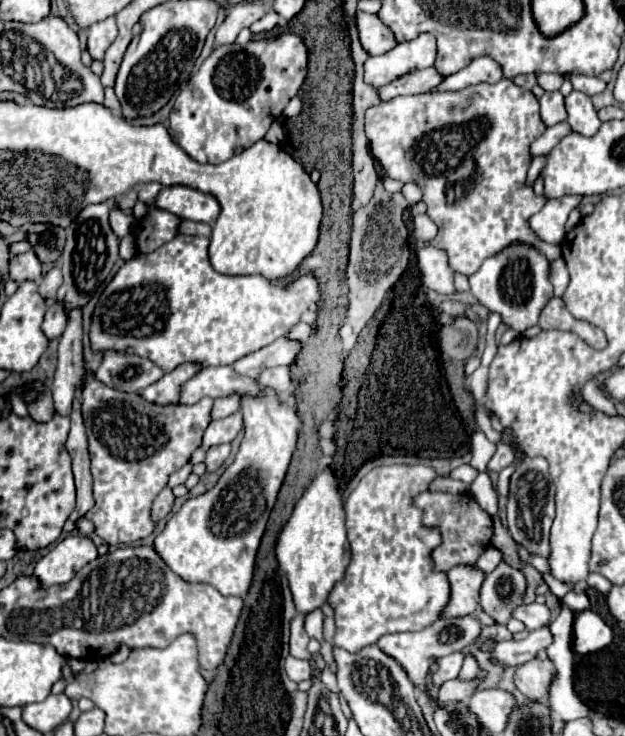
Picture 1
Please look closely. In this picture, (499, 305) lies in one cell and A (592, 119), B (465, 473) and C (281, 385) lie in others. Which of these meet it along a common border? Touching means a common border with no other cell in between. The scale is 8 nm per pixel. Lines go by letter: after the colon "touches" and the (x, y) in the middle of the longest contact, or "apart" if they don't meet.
A: apart
B: apart
C: apart

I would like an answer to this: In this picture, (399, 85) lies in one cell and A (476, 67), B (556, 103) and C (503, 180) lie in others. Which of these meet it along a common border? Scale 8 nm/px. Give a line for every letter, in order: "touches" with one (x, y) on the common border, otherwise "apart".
A: touches (436, 84)
B: apart
C: touches (405, 95)

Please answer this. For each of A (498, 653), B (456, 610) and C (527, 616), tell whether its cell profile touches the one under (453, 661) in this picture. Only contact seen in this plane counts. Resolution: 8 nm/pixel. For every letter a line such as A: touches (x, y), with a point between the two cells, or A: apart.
A: apart
B: apart
C: apart

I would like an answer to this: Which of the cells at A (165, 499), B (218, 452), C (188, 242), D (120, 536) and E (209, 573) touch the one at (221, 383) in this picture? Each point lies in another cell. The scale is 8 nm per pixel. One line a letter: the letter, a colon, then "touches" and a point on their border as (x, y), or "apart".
A: apart
B: apart
C: touches (216, 365)
D: touches (197, 401)
E: touches (252, 394)

